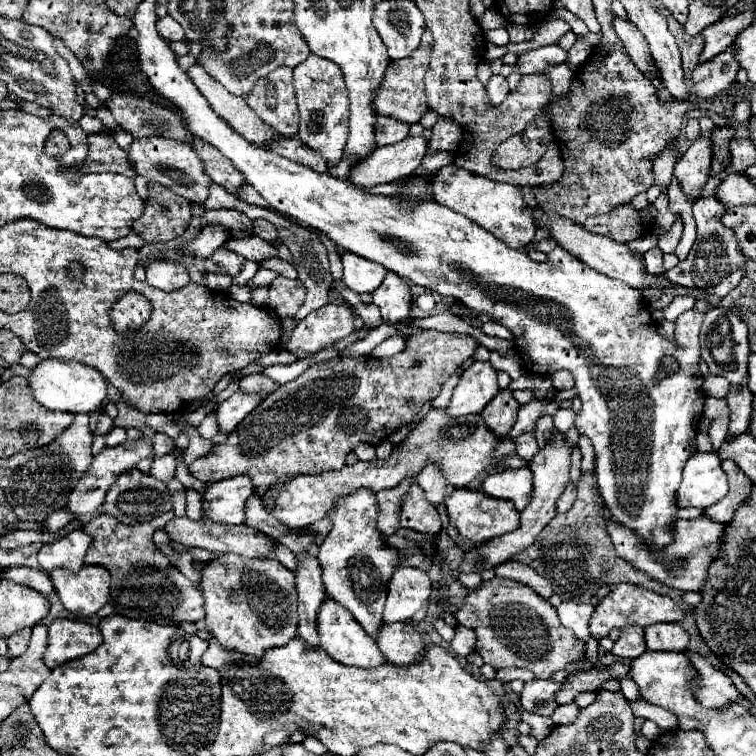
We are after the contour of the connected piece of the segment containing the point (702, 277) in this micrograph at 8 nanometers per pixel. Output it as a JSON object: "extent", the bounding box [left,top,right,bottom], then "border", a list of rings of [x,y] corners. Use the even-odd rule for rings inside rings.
{"extent":[665,196,747,296],"border":[[[709,196],[709,198],[699,198],[693,206],[693,218],[697,222],[697,240],[687,256],[687,260],[679,262],[675,268],[667,270],[665,276],[677,284],[677,286],[685,286],[685,288],[697,288],[705,294],[717,294],[717,296],[727,296],[733,288],[739,286],[741,278],[745,276],[745,264],[747,258],[741,254],[737,236],[731,228],[723,226],[721,218],[725,214],[725,206],[721,206],[721,202],[717,200],[717,196]]]}

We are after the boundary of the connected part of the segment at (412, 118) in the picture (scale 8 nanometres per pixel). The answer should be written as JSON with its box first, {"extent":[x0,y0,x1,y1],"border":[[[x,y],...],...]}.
{"extent":[375,30,433,124],"border":[[[429,30],[423,34],[421,38],[421,46],[405,60],[401,62],[391,62],[387,72],[385,72],[385,82],[377,92],[375,98],[375,112],[377,114],[385,114],[391,118],[401,118],[403,122],[415,124],[423,118],[423,114],[429,110],[427,106],[427,98],[425,98],[425,86],[423,86],[423,76],[429,68],[429,54],[431,54],[431,46],[433,46],[433,36],[429,34]]]}

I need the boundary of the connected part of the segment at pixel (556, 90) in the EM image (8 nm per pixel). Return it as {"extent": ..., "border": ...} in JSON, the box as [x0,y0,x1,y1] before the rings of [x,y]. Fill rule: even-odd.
{"extent":[543,64,575,98],"border":[[[553,64],[543,74],[551,80],[551,88],[553,88],[553,96],[555,98],[561,98],[561,96],[565,96],[571,90],[571,82],[573,82],[575,72],[567,64],[565,66]]]}

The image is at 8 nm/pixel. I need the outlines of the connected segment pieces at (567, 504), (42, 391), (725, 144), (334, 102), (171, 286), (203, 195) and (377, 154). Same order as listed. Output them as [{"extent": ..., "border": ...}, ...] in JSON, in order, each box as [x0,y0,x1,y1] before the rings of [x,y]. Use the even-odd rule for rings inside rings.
[{"extent":[557,486,577,514],"border":[[[567,486],[565,488],[565,492],[559,496],[559,500],[557,500],[557,512],[561,514],[561,512],[567,512],[571,506],[573,506],[573,502],[575,502],[575,494],[577,494],[577,488],[575,486]]]},{"extent":[27,358,107,414],"border":[[[59,358],[41,360],[31,370],[27,382],[35,402],[39,402],[47,410],[61,410],[71,414],[95,412],[103,406],[107,398],[107,380],[101,376],[101,372],[75,360],[59,360]]]},{"extent":[711,126,735,176],"border":[[[725,126],[725,128],[715,128],[711,132],[713,138],[713,162],[711,162],[711,176],[719,176],[727,164],[729,164],[729,142],[733,140],[735,128]]]},{"extent":[293,54,349,166],"border":[[[311,54],[305,62],[301,62],[301,66],[293,70],[293,86],[301,114],[297,134],[299,140],[317,154],[321,154],[321,158],[329,166],[337,166],[341,162],[343,148],[347,142],[347,122],[349,122],[349,98],[341,68],[337,68],[335,62],[327,62],[325,58]]]},{"extent":[147,260,191,292],"border":[[[157,260],[151,262],[147,268],[147,284],[165,292],[179,290],[191,282],[187,268],[177,260]]]},{"extent":[127,136,211,206],"border":[[[157,136],[139,138],[139,140],[133,140],[133,144],[129,146],[127,158],[139,176],[145,176],[147,180],[155,180],[155,182],[171,188],[175,194],[183,196],[191,204],[197,204],[197,206],[205,204],[205,200],[209,196],[211,178],[205,172],[203,160],[197,156],[197,152],[189,144],[177,142],[177,140],[165,140],[165,138],[157,138]]]},{"extent":[351,136,427,188],"border":[[[407,136],[403,142],[375,148],[375,152],[353,166],[351,182],[355,186],[371,188],[385,182],[397,182],[421,170],[421,160],[427,154],[427,140],[423,136]]]}]

